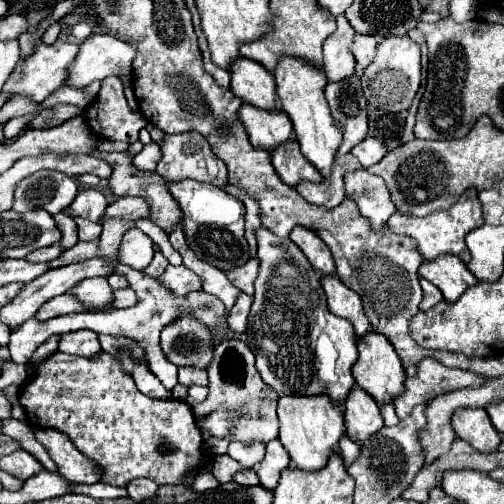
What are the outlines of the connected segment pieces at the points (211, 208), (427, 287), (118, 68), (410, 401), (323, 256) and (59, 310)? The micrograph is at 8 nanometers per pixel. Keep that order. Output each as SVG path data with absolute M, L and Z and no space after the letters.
M193 179L165 181L165 185L183 211L185 239L199 259L221 271L231 271L233 267L241 267L251 259L249 245L245 239L245 207L237 197L221 191L215 185L199 183Z
M421 277L421 287L423 287L423 301L421 301L419 309L421 311L429 311L429 307L433 307L435 303L439 303L443 299L443 295L441 295L441 291L433 283L429 283L423 277Z
M109 31L95 33L81 43L81 51L79 51L77 59L73 61L73 65L69 67L67 85L87 87L93 81L103 81L105 77L121 77L123 81L129 81L131 79L131 63L133 63L135 55L137 55L137 47L133 43L119 39L117 35L113 35Z
M431 357L423 359L417 367L417 375L405 381L405 393L395 401L397 417L405 419L419 403L429 403L437 395L445 395L463 387L479 387L483 381L485 377L481 375L461 369L449 369Z
M295 227L291 231L289 239L305 253L305 257L309 259L309 263L315 271L319 271L323 277L335 275L335 261L331 257L329 247L317 235L313 235L313 231L309 231L305 227Z
M65 293L61 297L53 297L45 307L41 307L37 311L35 317L41 319L51 319L51 317L59 317L59 315L67 315L67 313L77 313L77 311L89 311L89 307L85 307L75 295Z

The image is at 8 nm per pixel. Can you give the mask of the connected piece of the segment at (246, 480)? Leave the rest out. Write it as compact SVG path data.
M241 469L241 471L237 471L237 473L233 475L233 481L241 483L241 485L257 485L257 483L259 483L253 469Z

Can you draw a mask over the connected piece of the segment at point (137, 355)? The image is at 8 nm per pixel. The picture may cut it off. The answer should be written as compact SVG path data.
M99 335L99 343L101 343L101 349L109 355L113 355L119 363L121 363L121 369L125 373L133 373L133 367L135 365L147 365L147 355L145 355L145 349L129 339L129 337L123 337L123 335Z

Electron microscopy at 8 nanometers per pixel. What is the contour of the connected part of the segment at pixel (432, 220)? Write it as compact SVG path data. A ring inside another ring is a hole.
M465 191L465 195L461 195L461 199L447 211L437 211L435 215L429 217L407 217L407 215L391 215L389 217L389 229L397 235L409 235L417 241L417 251L425 261L433 261L439 255L457 255L461 257L463 251L469 251L465 245L465 235L477 227L481 227L483 221L483 211L481 211L481 203L477 199L477 191Z

